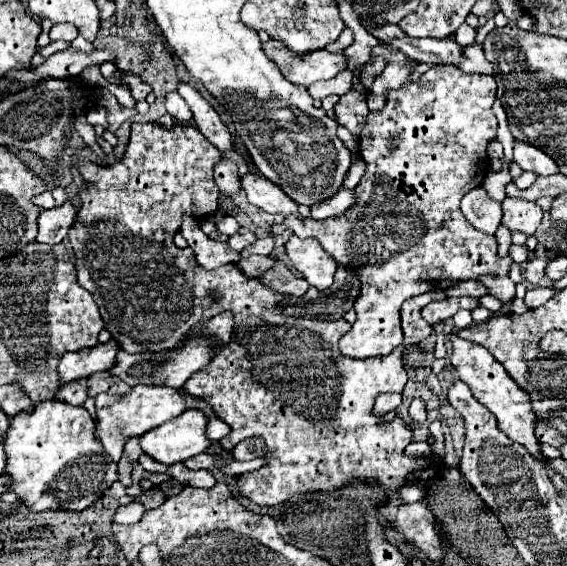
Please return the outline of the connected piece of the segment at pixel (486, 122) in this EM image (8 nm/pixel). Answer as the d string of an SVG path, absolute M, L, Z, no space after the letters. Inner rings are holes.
M432 66L418 82L406 84L402 90L390 90L384 108L368 114L366 126L360 134L360 156L366 162L366 172L354 188L356 202L346 214L326 220L300 220L290 214L282 224L272 224L274 234L292 230L298 238L316 238L322 248L332 254L338 266L346 266L358 274L362 282L360 294L354 302L358 318L352 324L352 330L338 342L344 356L374 358L390 354L402 342L402 302L428 290L446 290L460 280L478 280L502 304L516 298L514 282L508 276L512 258L504 256L500 260L496 254L496 238L470 226L460 210L462 196L474 186L480 186L490 168L486 146L496 136L498 126L496 116L490 112L494 100L496 80L492 76L464 74L456 66Z

